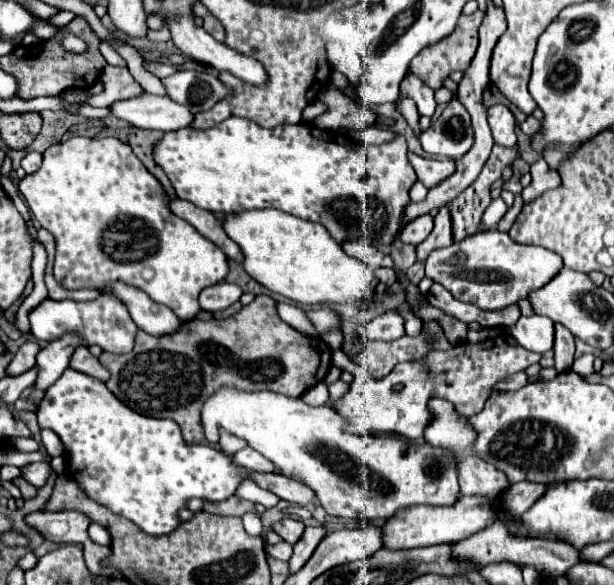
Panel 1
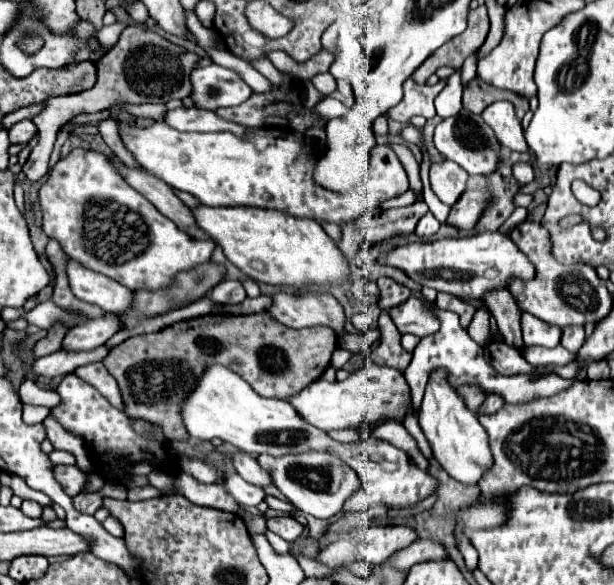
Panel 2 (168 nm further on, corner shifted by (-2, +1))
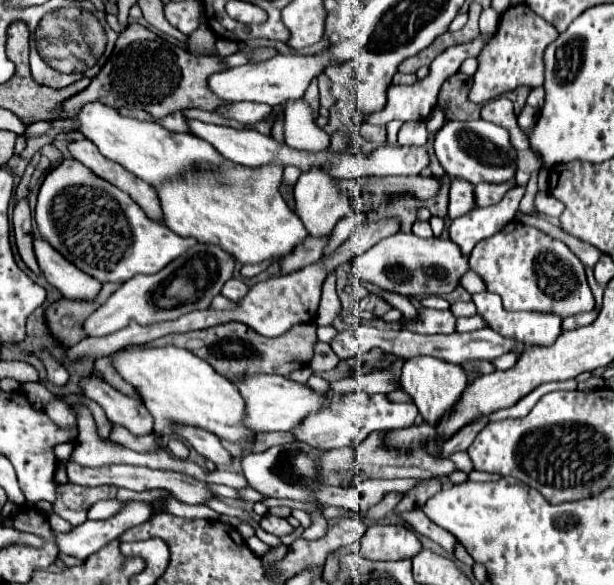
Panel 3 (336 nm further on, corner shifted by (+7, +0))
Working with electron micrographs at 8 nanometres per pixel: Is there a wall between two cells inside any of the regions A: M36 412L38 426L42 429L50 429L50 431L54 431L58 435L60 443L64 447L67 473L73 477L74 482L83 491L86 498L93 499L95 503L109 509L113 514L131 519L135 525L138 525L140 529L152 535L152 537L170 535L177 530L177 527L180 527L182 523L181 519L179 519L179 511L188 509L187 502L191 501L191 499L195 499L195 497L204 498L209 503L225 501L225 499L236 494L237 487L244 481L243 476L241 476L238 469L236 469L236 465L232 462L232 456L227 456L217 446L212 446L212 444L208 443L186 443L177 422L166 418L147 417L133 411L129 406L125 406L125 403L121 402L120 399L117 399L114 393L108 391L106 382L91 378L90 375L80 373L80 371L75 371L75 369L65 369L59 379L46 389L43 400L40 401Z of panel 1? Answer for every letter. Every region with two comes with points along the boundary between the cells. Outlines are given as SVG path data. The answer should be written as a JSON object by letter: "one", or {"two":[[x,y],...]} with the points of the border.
{"A":"one"}

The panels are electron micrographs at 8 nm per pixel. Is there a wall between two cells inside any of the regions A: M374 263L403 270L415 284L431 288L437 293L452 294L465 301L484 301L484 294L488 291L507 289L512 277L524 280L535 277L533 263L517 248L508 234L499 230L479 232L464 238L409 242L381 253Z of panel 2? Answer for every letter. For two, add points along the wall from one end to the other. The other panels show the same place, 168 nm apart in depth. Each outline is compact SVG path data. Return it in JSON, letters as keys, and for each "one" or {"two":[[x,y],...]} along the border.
{"A":"one"}

